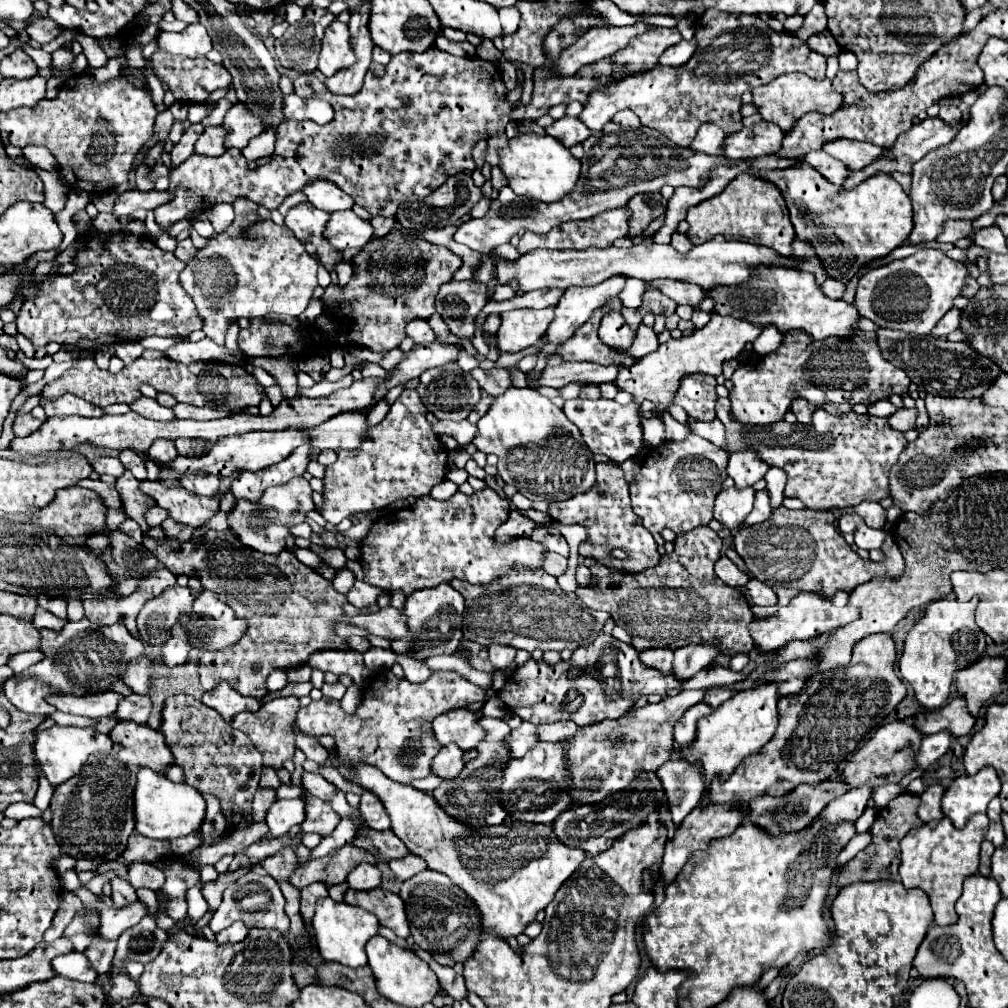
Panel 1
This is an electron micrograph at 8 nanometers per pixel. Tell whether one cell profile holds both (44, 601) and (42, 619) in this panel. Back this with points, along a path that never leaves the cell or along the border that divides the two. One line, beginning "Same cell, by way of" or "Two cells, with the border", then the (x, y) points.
Two cells, with the border (38, 605), (41, 608), (48, 610), (49, 612), (55, 613), (55, 616), (67, 619)

